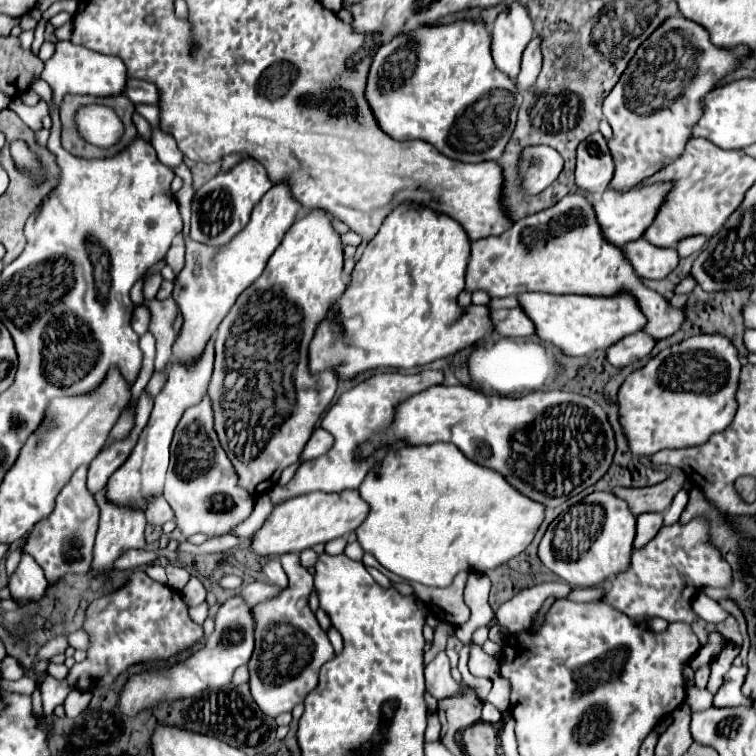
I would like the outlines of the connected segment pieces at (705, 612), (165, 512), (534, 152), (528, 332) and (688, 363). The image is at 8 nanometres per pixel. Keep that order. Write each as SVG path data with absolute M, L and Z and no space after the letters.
M697 592L693 602L691 602L693 610L697 616L701 616L703 620L707 620L709 624L717 624L717 622L723 622L727 618L727 612L711 598L707 598L703 592Z
M149 496L147 500L147 508L145 508L145 518L147 524L151 526L163 526L165 522L173 520L173 510L167 504L167 500L163 496Z
M525 146L521 150L517 168L521 172L521 188L527 196L543 192L563 170L563 158L551 146Z
M519 308L511 310L493 310L489 312L489 320L493 324L493 332L505 336L505 338L529 338L533 336L533 326L529 324L529 318L519 312Z
M693 336L675 346L665 348L653 356L643 368L633 370L617 392L619 406L619 424L627 438L629 450L635 456L653 456L665 448L691 448L703 444L711 434L725 430L733 412L737 410L735 390L739 380L739 358L737 350L723 336Z

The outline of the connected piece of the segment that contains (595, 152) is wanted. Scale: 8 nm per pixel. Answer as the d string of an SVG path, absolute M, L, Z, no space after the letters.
M601 132L587 136L577 146L577 168L575 184L579 190L589 194L601 194L607 190L609 180L613 178L613 160Z

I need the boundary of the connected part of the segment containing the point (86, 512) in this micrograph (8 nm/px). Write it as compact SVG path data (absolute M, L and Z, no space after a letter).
M83 464L75 470L69 484L65 484L65 488L59 492L53 512L45 520L35 524L23 550L33 554L37 564L43 568L49 586L57 584L65 574L87 574L93 562L93 542L95 542L99 516L93 494L87 490L85 484L87 468L89 466Z

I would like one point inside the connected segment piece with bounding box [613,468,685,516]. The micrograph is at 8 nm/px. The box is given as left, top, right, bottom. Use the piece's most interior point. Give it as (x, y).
(657, 498)

